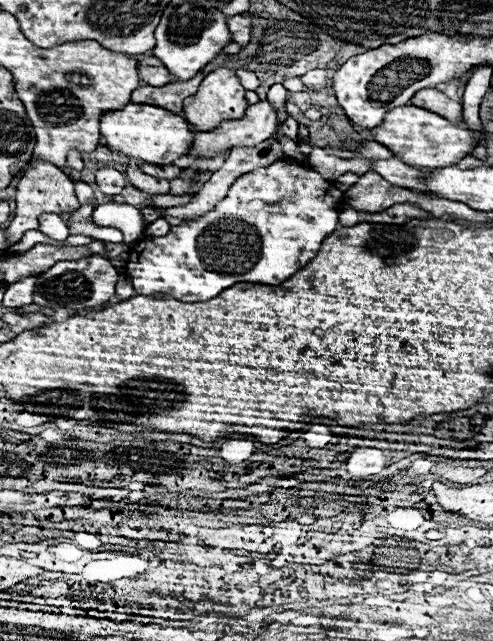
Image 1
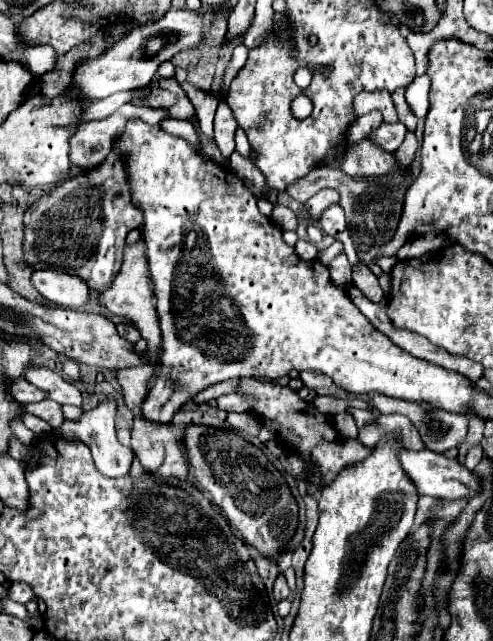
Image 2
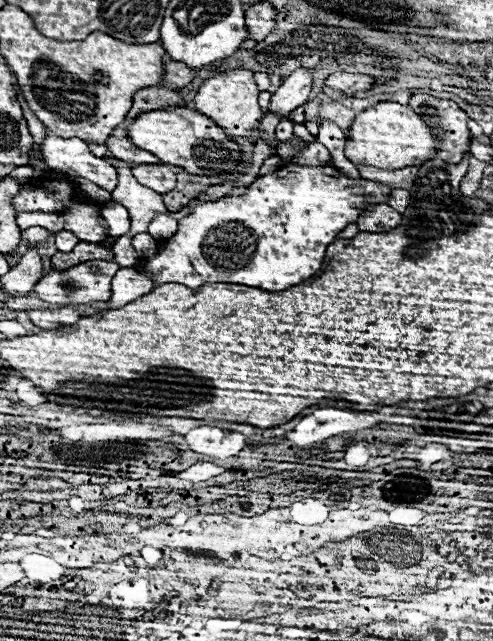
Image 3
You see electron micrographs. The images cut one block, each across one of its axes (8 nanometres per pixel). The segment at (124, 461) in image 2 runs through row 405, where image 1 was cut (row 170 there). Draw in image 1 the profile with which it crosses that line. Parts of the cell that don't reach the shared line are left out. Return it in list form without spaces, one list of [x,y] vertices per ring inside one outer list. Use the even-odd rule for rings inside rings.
[[[106,166],[106,168],[100,168],[100,170],[96,172],[96,184],[98,184],[98,188],[100,188],[106,196],[116,196],[116,194],[120,194],[122,188],[126,186],[126,178],[124,178],[118,170]]]

